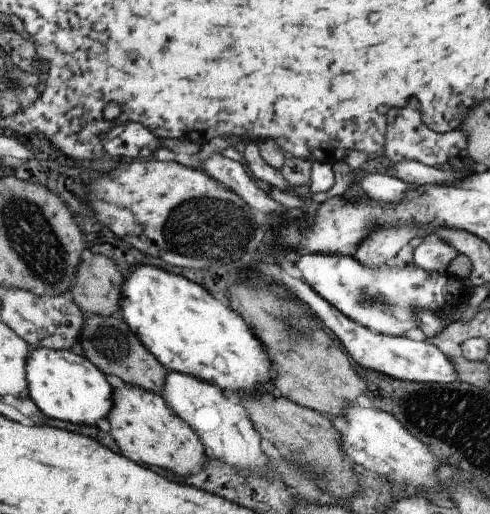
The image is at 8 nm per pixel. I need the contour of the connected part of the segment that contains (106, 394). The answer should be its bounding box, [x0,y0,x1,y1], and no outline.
[25,347,113,425]

